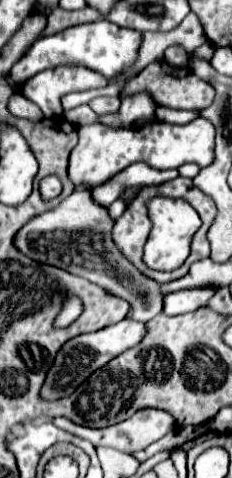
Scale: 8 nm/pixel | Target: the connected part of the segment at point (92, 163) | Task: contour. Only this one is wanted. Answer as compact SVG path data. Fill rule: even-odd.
M202 117L186 125L152 121L138 129L114 129L98 121L90 125L80 125L78 145L72 149L68 159L68 177L74 183L74 187L84 185L86 189L94 189L110 181L112 175L118 175L128 165L140 161L158 171L178 169L184 163L196 163L200 169L204 169L210 163L214 163L214 125Z

